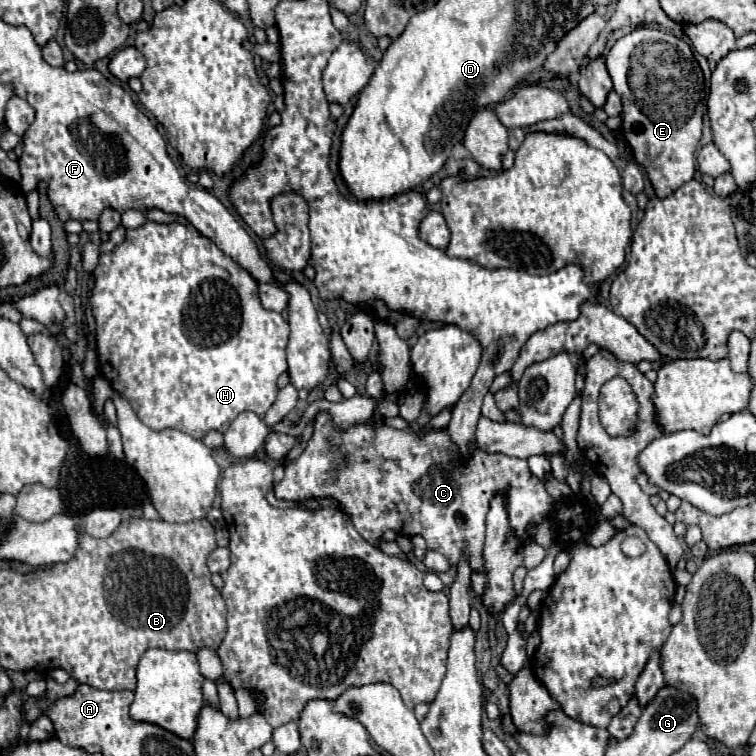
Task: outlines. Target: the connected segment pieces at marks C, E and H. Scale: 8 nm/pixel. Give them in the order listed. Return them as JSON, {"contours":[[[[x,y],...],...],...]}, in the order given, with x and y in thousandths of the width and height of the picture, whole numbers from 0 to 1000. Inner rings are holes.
{"contours":[[[[425,544],[417,552],[417,570],[409,581],[403,597],[396,602],[393,610],[377,615],[377,631],[369,642],[364,642],[364,657],[369,663],[396,665],[411,657],[438,657],[443,660],[454,676],[464,684],[470,700],[480,713],[499,721],[499,710],[504,710],[512,700],[520,700],[525,705],[533,702],[533,708],[560,708],[565,716],[565,724],[573,729],[581,729],[594,739],[594,745],[607,742],[607,729],[618,724],[623,729],[623,750],[626,755],[639,755],[639,692],[647,671],[649,655],[668,652],[671,655],[671,673],[676,697],[681,697],[684,708],[692,708],[694,697],[700,692],[716,692],[724,687],[734,673],[734,660],[721,649],[721,642],[716,634],[705,631],[700,626],[694,607],[671,604],[665,599],[642,599],[636,594],[626,591],[626,604],[612,607],[597,586],[591,570],[570,570],[565,575],[554,575],[552,570],[528,570],[517,567],[512,562],[496,565],[496,562],[470,562],[462,567],[443,567],[438,562],[438,549]],[[602,679],[615,681],[612,692],[602,687]]],[[[845,36],[837,44],[821,49],[800,73],[800,86],[813,120],[824,134],[824,179],[835,192],[843,216],[853,221],[869,261],[882,261],[919,231],[919,200],[927,187],[930,149],[935,136],[930,94],[906,54],[864,36]]],[[[194,292],[184,303],[171,303],[168,313],[160,324],[155,324],[147,335],[134,337],[131,351],[126,356],[126,380],[120,388],[120,406],[123,419],[128,427],[128,488],[131,496],[139,499],[147,512],[160,520],[176,538],[179,549],[202,570],[216,567],[234,567],[247,575],[255,575],[258,581],[269,581],[274,570],[292,570],[298,573],[306,557],[321,546],[321,544],[337,544],[340,549],[351,549],[353,541],[364,533],[366,525],[366,499],[380,491],[380,475],[377,462],[382,451],[382,430],[380,425],[364,414],[348,409],[343,390],[340,390],[340,372],[306,340],[300,340],[279,316],[263,311],[258,300],[242,300],[234,295],[226,298],[210,298],[202,292]]]]}

